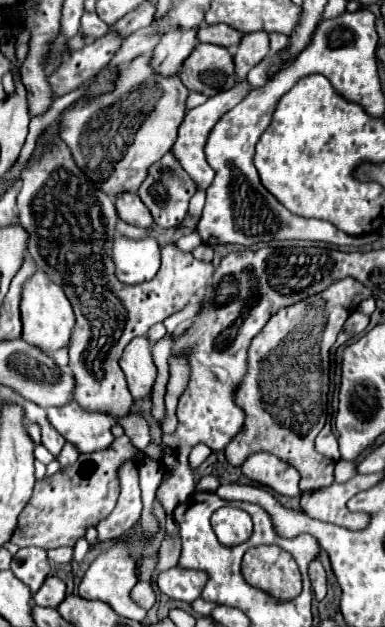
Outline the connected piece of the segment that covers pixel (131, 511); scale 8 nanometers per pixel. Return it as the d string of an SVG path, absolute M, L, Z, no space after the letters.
M127 461L123 463L123 467L119 467L119 485L121 485L121 493L117 499L117 507L107 515L107 519L101 519L95 525L99 543L117 539L139 521L143 505L141 505L139 473L133 461Z

